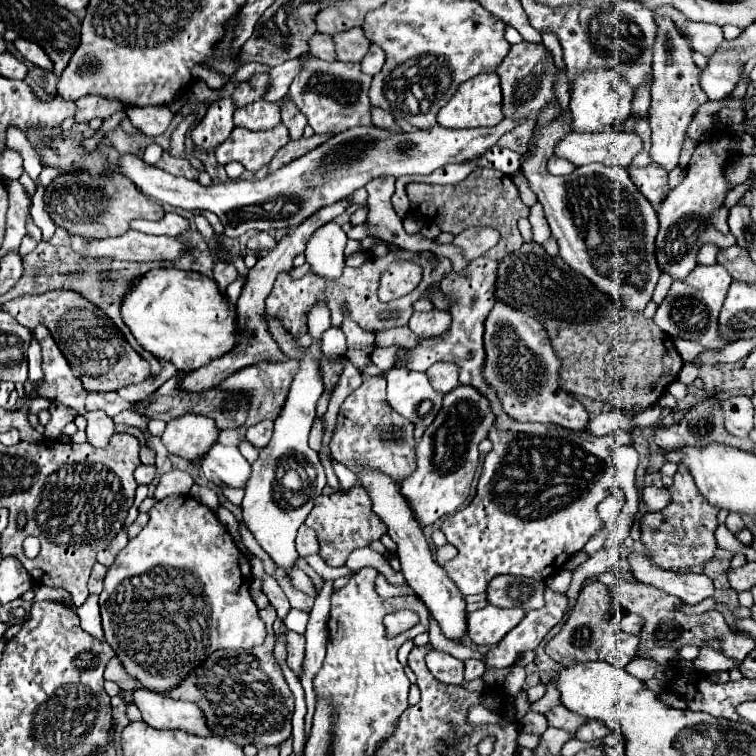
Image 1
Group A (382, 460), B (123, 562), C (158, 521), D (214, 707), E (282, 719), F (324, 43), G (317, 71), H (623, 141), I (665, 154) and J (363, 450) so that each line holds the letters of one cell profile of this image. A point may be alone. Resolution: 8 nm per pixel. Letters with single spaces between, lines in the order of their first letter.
A J
B C
D E
F
G
H
I

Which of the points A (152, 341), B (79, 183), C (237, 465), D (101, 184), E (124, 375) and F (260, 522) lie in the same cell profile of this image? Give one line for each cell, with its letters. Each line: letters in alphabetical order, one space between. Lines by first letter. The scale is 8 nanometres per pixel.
A
B D
C
E
F

